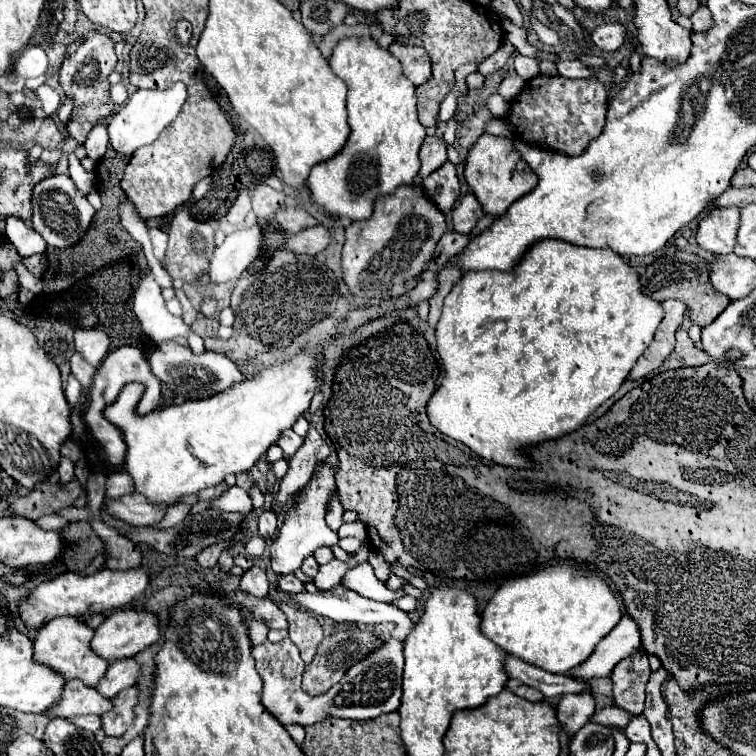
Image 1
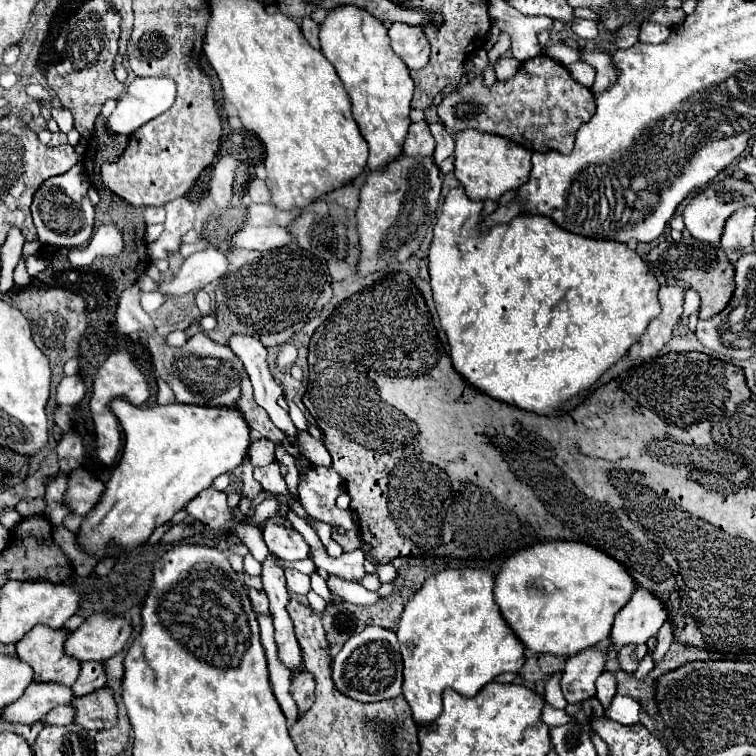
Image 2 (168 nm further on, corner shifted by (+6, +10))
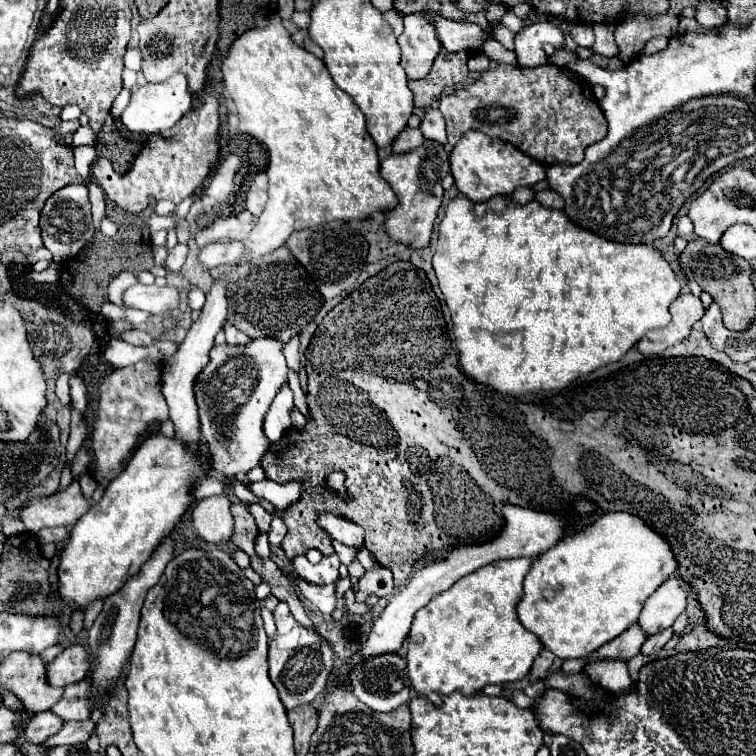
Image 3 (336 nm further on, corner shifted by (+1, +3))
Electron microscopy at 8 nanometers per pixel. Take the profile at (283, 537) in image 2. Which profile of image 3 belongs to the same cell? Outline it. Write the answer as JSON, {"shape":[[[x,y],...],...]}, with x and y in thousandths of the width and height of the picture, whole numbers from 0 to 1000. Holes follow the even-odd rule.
{"shape":[[[440,731],[440,734],[433,734],[425,739],[422,747],[414,747],[406,742],[403,734],[393,734],[385,739],[385,747],[390,750],[393,761],[401,763],[403,769],[409,771],[419,771],[419,774],[438,774],[446,763],[448,763],[448,734]]]}

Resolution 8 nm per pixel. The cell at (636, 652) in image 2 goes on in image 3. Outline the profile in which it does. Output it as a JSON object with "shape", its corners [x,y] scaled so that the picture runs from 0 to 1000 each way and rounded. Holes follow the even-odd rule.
{"shape":[[[885,829],[885,832],[880,832],[880,835],[874,835],[874,837],[864,840],[864,843],[858,843],[858,845],[853,848],[853,853],[848,856],[848,864],[851,864],[851,866],[861,866],[861,864],[874,861],[874,856],[888,845],[888,840],[890,840],[890,832]]]}

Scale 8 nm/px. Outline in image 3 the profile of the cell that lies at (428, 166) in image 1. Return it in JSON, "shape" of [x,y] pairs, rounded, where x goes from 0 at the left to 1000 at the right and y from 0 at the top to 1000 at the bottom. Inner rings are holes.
{"shape":[[[536,168],[528,181],[522,184],[520,189],[520,202],[541,202],[546,197],[552,197],[554,192],[562,189],[562,181],[557,176],[557,171],[544,171],[544,168]]]}

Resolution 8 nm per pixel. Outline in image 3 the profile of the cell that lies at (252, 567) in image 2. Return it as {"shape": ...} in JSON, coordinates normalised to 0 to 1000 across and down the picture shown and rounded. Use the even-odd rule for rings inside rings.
{"shape":[[[343,705],[343,708],[340,708],[337,731],[340,731],[340,737],[345,737],[345,739],[353,739],[353,737],[358,734],[358,729],[356,729],[356,716],[353,716],[353,705]]]}

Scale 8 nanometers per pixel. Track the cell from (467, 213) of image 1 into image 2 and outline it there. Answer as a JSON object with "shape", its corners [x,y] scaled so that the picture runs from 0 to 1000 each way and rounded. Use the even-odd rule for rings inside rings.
{"shape":[[[611,246],[595,251],[593,259],[587,262],[585,283],[574,299],[574,315],[569,323],[569,339],[566,339],[569,368],[571,368],[569,376],[571,376],[574,402],[582,418],[582,429],[595,452],[598,481],[624,511],[640,516],[643,521],[651,521],[651,526],[661,526],[664,532],[690,537],[693,542],[706,548],[738,548],[738,537],[743,532],[754,529],[770,516],[778,516],[852,442],[857,426],[873,415],[873,399],[870,399],[873,376],[865,360],[857,354],[857,349],[841,336],[841,331],[833,331],[828,323],[812,317],[783,317],[783,315],[762,312],[735,299],[725,286],[714,286],[714,283],[688,283],[669,296],[659,296],[659,299],[648,299],[646,304],[638,304],[638,275],[640,270],[622,265]]]}

